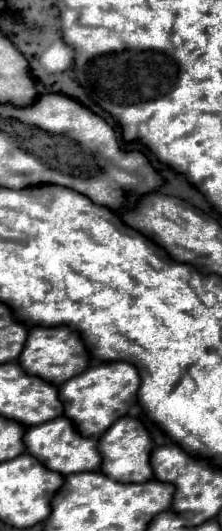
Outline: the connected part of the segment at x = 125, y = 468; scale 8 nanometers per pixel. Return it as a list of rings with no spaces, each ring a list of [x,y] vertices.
[[[123,416],[121,420],[113,422],[105,430],[105,434],[97,440],[97,450],[101,454],[101,472],[117,482],[147,482],[153,480],[153,472],[149,466],[151,456],[151,438],[145,426],[137,418]]]

